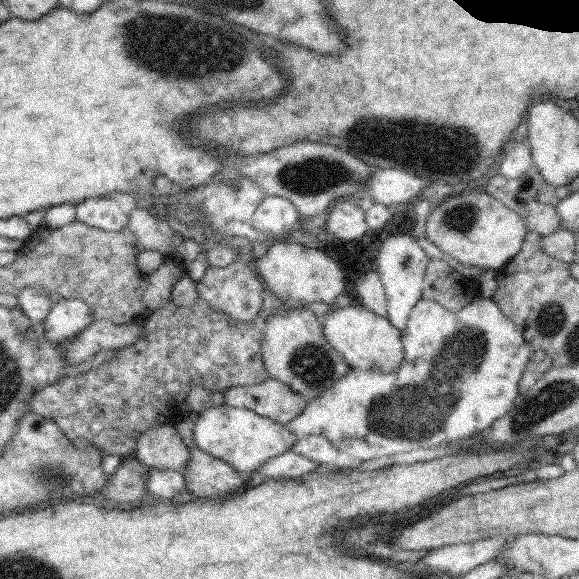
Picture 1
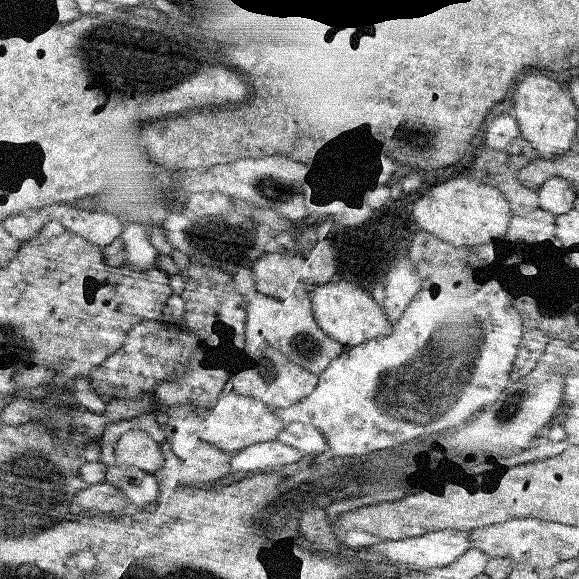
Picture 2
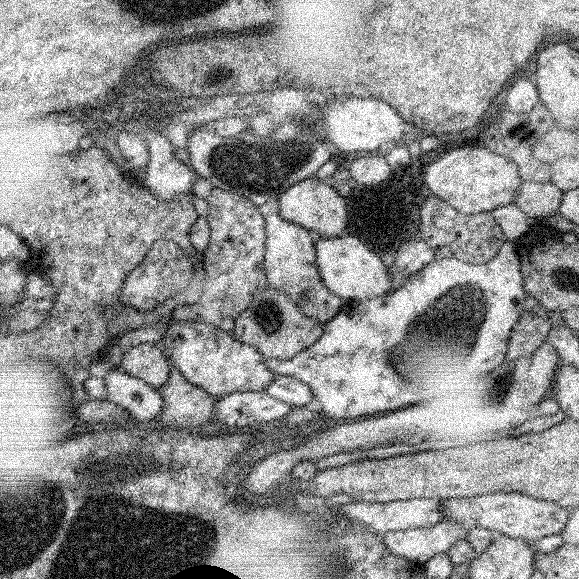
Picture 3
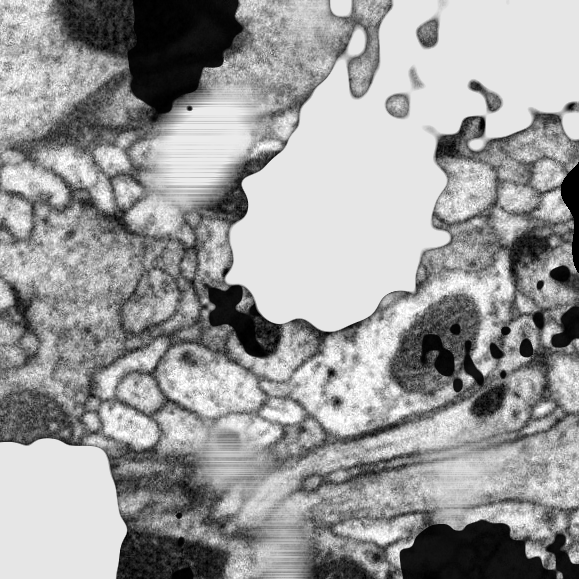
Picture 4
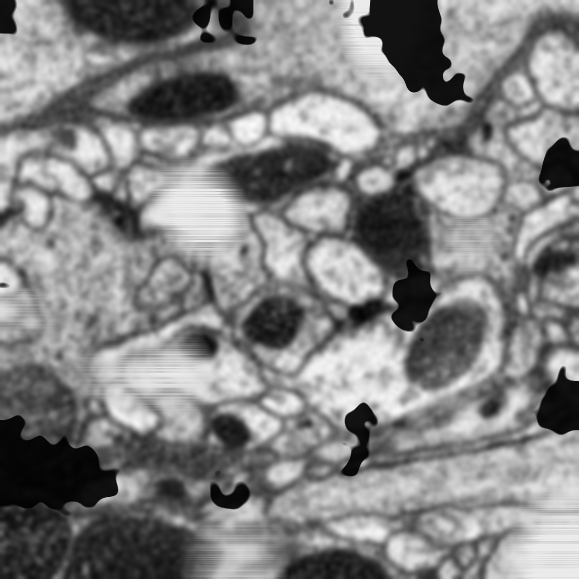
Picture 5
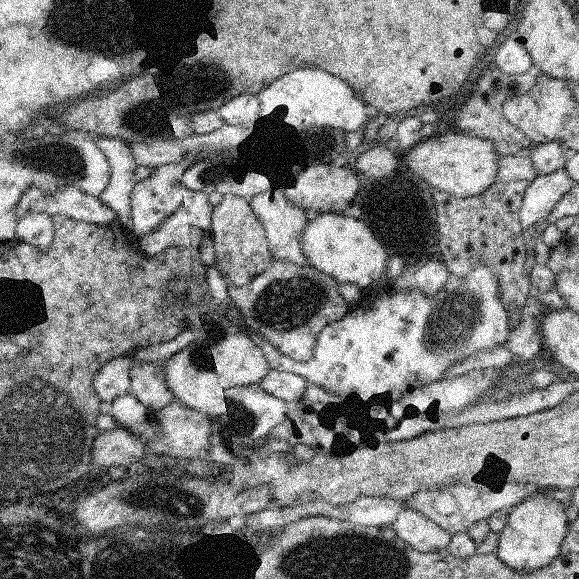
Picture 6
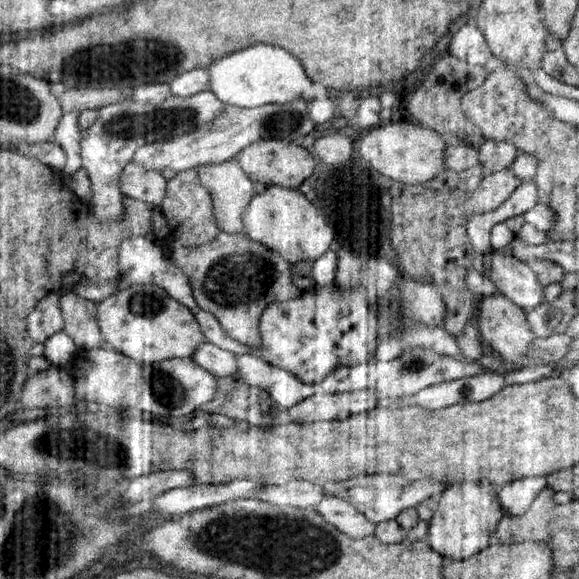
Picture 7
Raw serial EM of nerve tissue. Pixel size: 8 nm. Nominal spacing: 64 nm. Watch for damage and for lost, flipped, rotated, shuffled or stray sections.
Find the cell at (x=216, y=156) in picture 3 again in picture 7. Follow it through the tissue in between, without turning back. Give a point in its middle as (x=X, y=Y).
(x=230, y=134)

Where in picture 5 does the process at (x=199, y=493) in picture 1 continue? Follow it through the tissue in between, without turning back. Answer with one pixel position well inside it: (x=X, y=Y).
(x=184, y=422)

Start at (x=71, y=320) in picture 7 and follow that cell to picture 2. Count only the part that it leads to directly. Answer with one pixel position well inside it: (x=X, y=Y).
(x=138, y=449)

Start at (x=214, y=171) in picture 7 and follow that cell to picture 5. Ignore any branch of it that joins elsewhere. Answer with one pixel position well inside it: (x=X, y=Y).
(x=284, y=247)

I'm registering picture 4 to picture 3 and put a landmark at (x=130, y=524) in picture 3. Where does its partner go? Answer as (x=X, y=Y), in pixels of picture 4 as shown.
(x=141, y=557)

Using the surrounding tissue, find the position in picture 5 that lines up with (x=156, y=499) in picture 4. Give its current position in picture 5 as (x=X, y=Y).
(x=160, y=487)

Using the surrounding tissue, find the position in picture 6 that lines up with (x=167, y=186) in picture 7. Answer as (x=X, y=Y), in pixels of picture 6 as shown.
(x=217, y=212)

